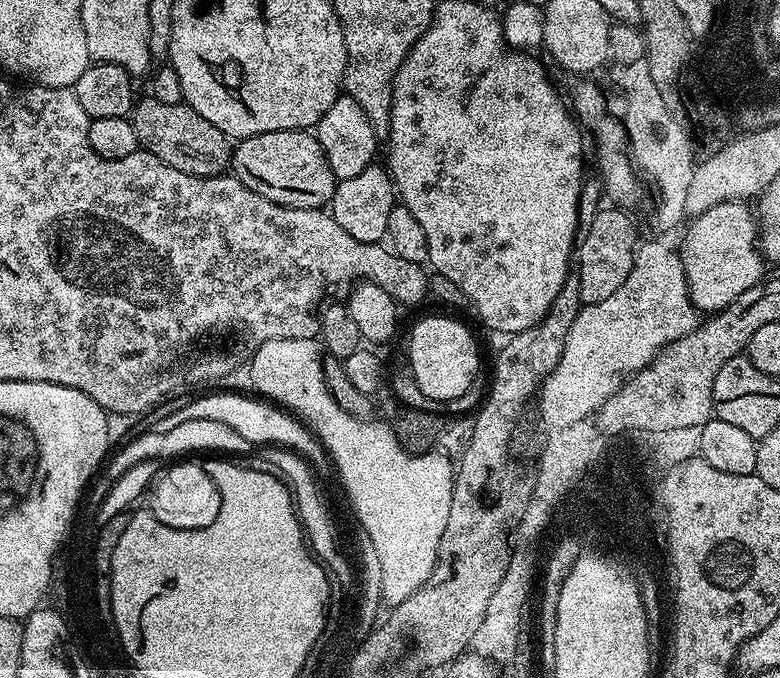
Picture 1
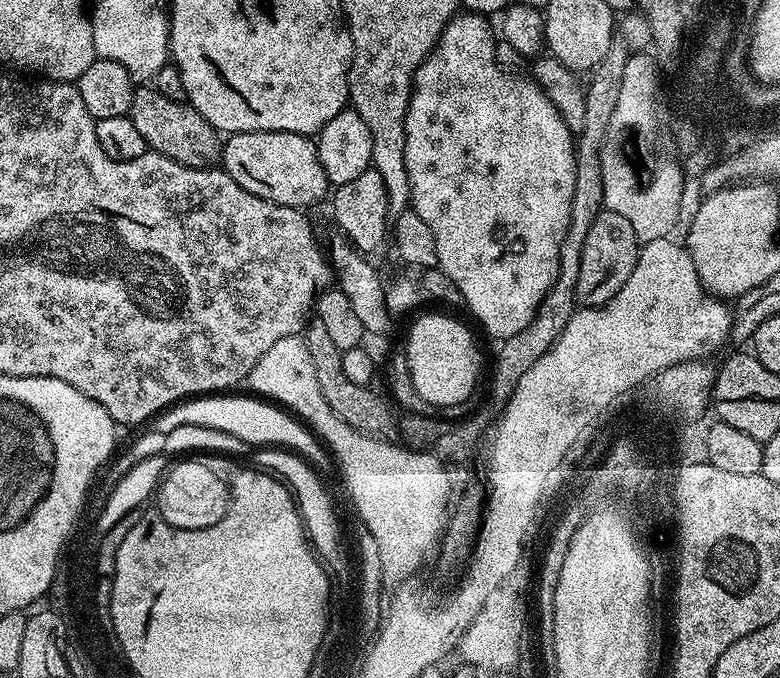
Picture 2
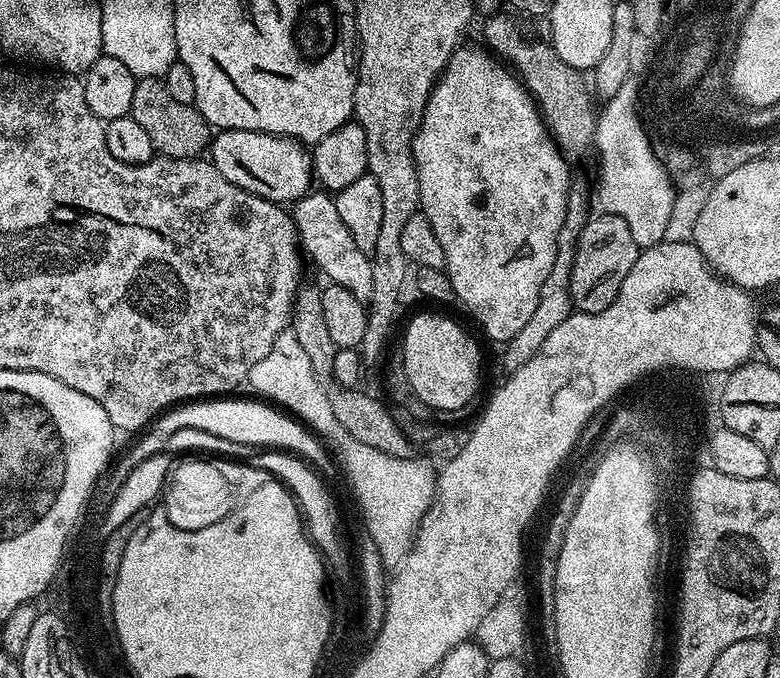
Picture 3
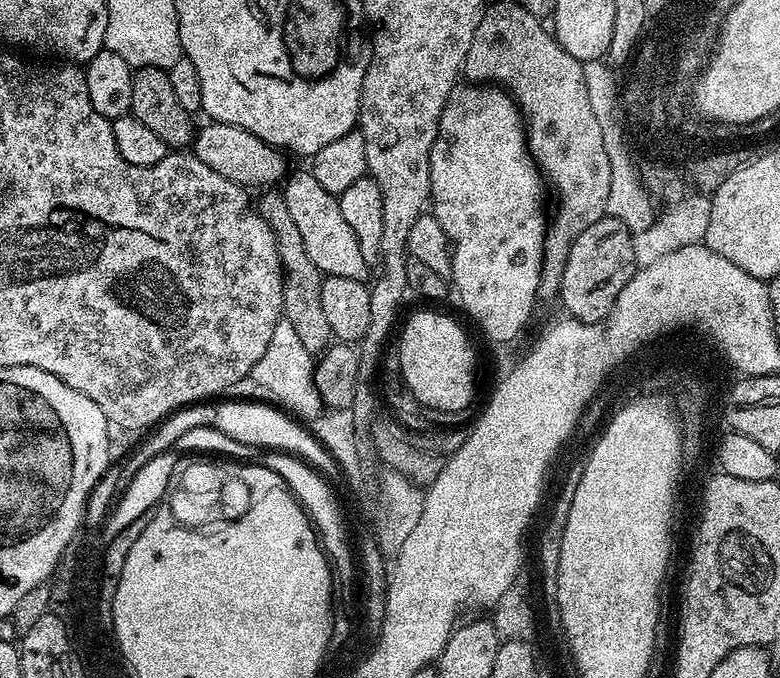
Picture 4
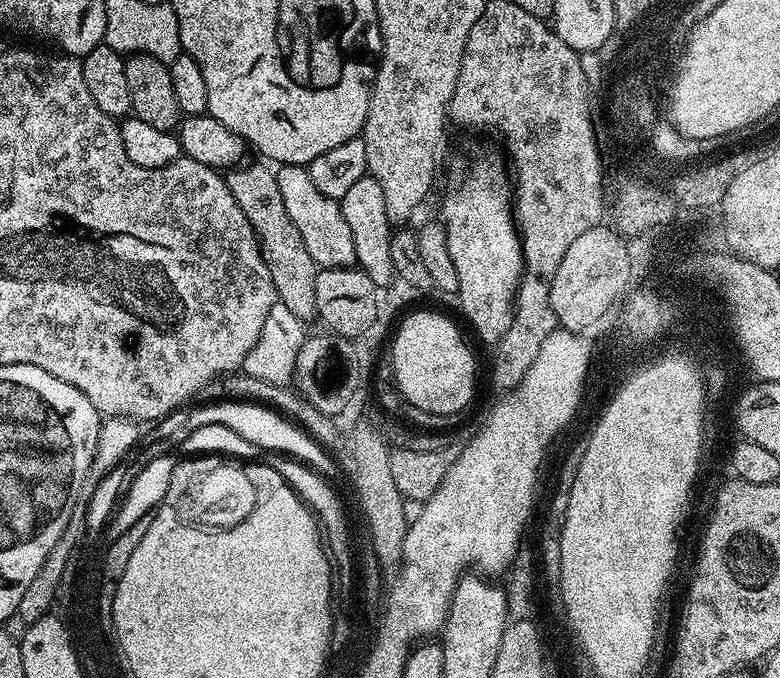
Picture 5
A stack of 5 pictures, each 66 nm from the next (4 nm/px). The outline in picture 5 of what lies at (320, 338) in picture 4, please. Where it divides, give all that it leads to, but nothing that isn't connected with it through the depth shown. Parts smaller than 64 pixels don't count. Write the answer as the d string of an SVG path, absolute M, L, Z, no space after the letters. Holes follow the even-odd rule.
M245 163L227 173L226 179L230 186L230 194L234 194L234 202L238 202L242 214L246 214L258 238L262 256L270 270L270 278L274 282L277 301L284 304L286 310L293 311L300 320L315 321L318 297L314 294L314 282L318 266L314 258L310 258L298 226L294 226L293 220L290 219L290 214L286 210L286 202L282 202L282 193L278 190L278 178L275 171L267 163L259 163Z

